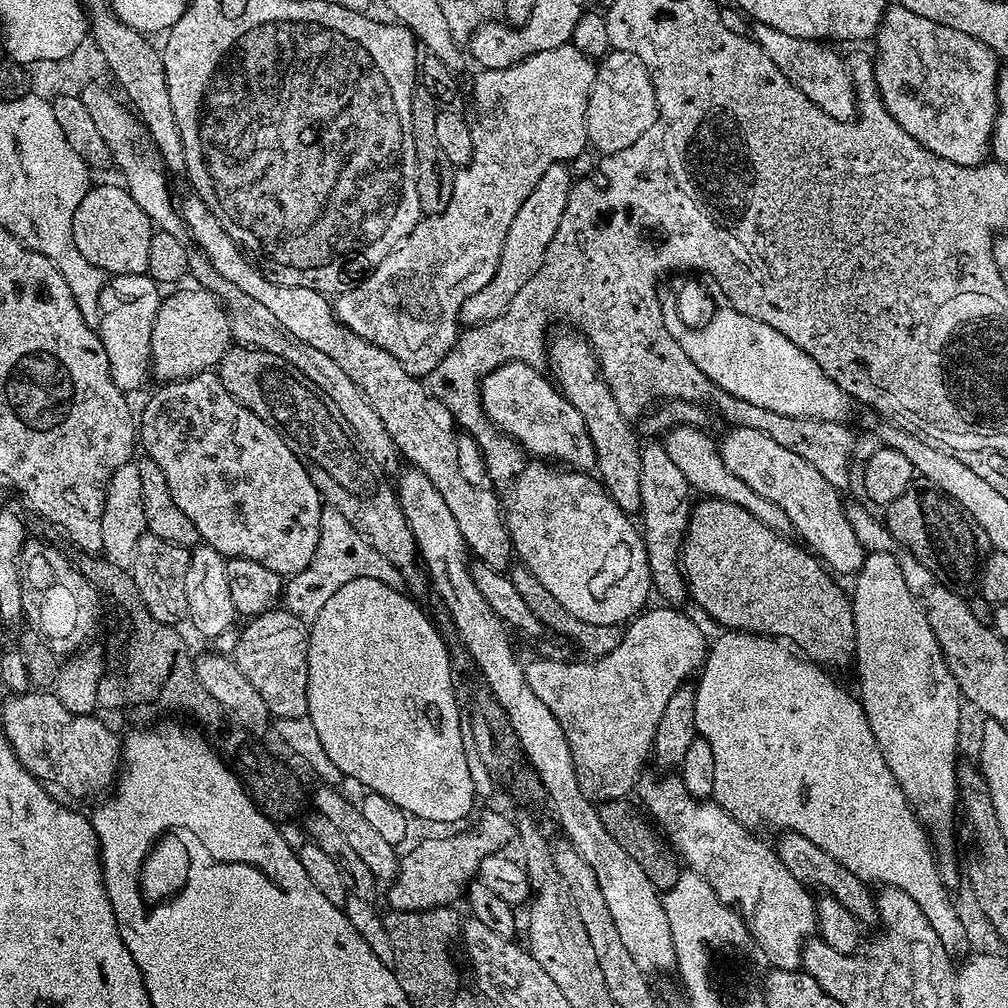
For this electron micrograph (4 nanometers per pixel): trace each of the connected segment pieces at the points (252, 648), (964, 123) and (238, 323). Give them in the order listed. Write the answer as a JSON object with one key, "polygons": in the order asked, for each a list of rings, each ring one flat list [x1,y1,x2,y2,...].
{"polygons":[[[277,606,272,609,271,612,263,612,261,616,251,617,247,621,248,624,244,629,239,629,236,637,236,647,234,649,234,661,238,670,246,676,247,681,251,683,258,690,258,693,262,696,262,701,266,702,266,706,269,708,271,715,276,720,282,718,302,718,308,714,308,699,306,698,306,690,308,689,308,629,309,625,302,622,302,618,294,618,294,614,290,614,283,607]],[[893,3,884,9,884,21,874,37,874,63,876,85,886,110,926,150,946,158,946,162,958,166,974,167,989,159,992,150,992,132,996,129,996,83,1000,81,1001,61,978,38,962,34,962,30,950,30,930,18,922,18,902,6]],[[199,250,189,251,188,270,191,279,196,279,193,281,199,287,207,288,208,291,224,301,228,310,228,317,232,322,232,339,237,345,261,348,263,352,269,352,287,360,293,368,296,368,302,374,306,374,306,378,310,378,310,382,314,382,314,386,320,388,321,392,324,393,324,397,331,404,338,406,338,410,342,410,342,418,346,418,346,422,350,422,350,430,354,430,360,445,380,465,389,466,388,464,398,460,394,442,390,438,390,434,386,434,386,426,382,426,382,418,376,413,374,406,370,406,370,402,362,394,362,390,358,390,358,386,354,386,354,382,350,382,350,378,346,378,342,366,338,366,338,362,334,362,334,358,330,358,327,354,322,354,322,350,314,350,314,346,306,346,306,342,302,342,289,334,280,325,278,318,274,318,274,314,270,314,268,307,262,306,262,302,250,298,250,294,246,294,246,290,242,290,234,282,230,282,225,278,209,262,203,252]]]}

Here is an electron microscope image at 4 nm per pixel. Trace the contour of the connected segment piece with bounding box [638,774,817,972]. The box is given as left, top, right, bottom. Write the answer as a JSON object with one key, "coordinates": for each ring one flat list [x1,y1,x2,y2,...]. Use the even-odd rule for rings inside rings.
{"coordinates":[[664,774,661,780,641,779,638,784,639,792,644,799,643,807,647,815,658,825,659,831,678,853,679,859,706,881,713,888,714,894,724,904,735,909,746,922,750,934,760,947,763,959,767,963,769,960,772,968,797,971,801,967,800,953,817,931,816,900,805,884,794,878,794,874,790,874,786,866,782,866,775,847,769,841,767,844,766,841,759,840,753,829,738,823,721,804,692,796,690,790,686,790,686,786,680,781,679,775]]}

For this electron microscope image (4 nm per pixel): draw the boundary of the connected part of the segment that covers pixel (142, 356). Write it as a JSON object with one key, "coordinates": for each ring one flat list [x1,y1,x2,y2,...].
{"coordinates":[[146,274,112,276,100,295,100,341,110,362,110,378,114,378,114,386,121,388,125,394,132,394,135,388,143,386,144,379,149,379,152,363,150,334,154,330,154,318,158,314,161,299,161,285]]}

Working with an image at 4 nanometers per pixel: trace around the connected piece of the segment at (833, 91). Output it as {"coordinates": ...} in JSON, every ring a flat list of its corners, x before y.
{"coordinates":[[756,24,751,29,750,36,768,55,770,62,774,62,774,66,778,66,778,70,782,70,789,82,802,90,802,94,806,94,806,98,810,98,814,106,836,120,850,120,857,115,858,97,854,72,846,60,844,65,843,58,832,49,835,47,818,40,794,38,794,34,782,34,782,30,774,30,774,26,765,24]]}

